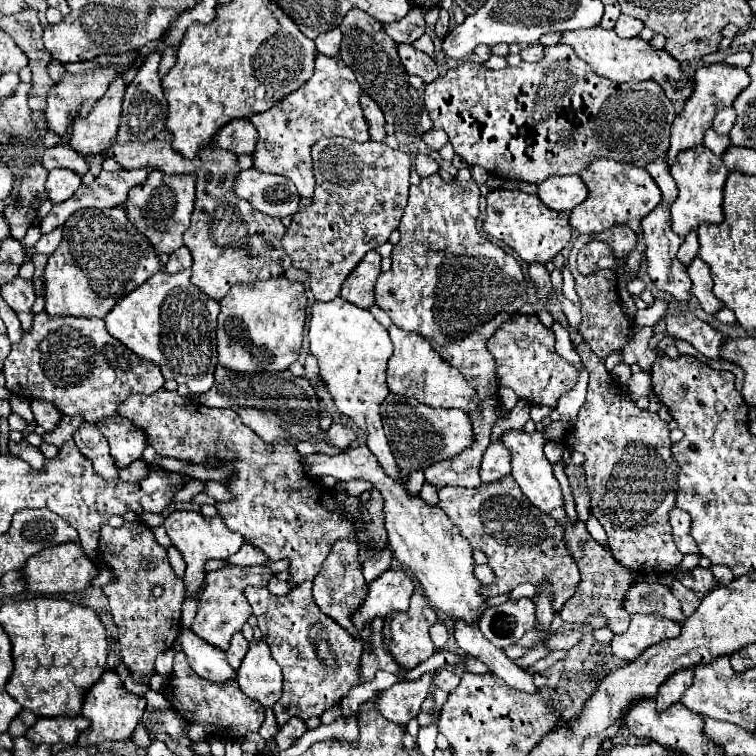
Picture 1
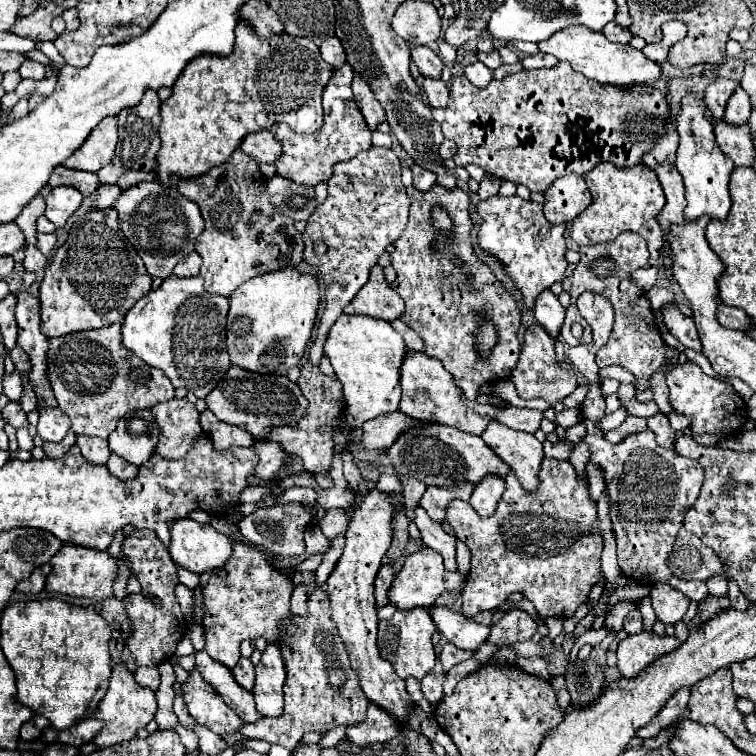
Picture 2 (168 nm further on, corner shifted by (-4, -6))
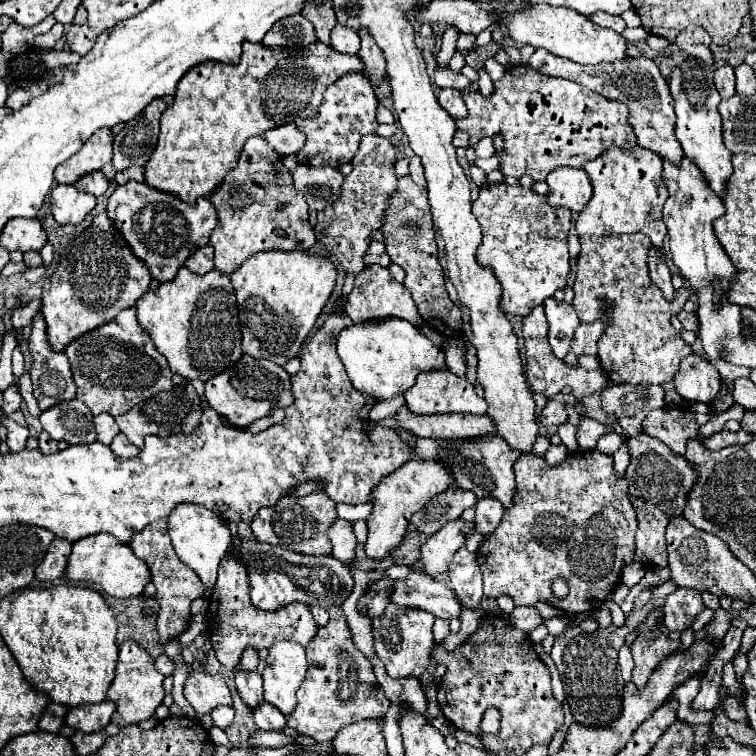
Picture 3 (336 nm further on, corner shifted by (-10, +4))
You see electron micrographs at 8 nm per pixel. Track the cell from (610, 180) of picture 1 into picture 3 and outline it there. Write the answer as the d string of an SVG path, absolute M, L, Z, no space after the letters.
M635 146L631 150L607 150L599 158L583 164L593 182L593 198L577 216L577 235L621 235L625 232L643 232L651 238L653 246L663 250L667 226L661 210L669 196L663 180L663 160L659 154Z

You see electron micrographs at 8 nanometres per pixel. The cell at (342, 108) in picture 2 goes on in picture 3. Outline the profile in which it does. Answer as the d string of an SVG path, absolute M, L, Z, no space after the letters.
M351 72L339 78L339 82L333 82L323 96L323 106L319 108L319 114L315 118L297 118L295 126L305 134L307 142L297 152L299 164L313 166L313 168L339 168L341 164L347 164L357 148L363 136L377 132L377 98L375 92L371 92L371 84L367 82L367 76L361 72Z

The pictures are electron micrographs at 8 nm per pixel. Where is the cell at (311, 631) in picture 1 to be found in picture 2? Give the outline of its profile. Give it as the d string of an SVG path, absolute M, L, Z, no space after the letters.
M315 590L309 600L309 614L305 618L291 616L283 624L283 630L279 632L277 646L285 658L285 668L287 668L287 682L285 682L285 710L283 716L279 718L261 718L255 724L243 724L241 732L245 738L257 738L257 740L267 740L269 744L279 744L287 750L297 748L299 740L303 738L305 732L329 732L335 726L353 726L365 720L365 712L369 706L369 700L365 700L365 694L361 692L357 674L349 666L349 656L345 652L345 646L341 644L341 638L337 636L337 626L333 624L329 616L329 596L325 590Z

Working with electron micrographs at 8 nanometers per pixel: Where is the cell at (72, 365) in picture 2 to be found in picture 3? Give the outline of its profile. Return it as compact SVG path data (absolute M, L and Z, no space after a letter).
M135 308L123 310L111 322L75 338L67 344L65 354L77 384L77 398L93 412L93 416L103 412L113 418L123 416L135 404L155 396L157 392L173 390L167 360L155 350L153 342L135 322Z

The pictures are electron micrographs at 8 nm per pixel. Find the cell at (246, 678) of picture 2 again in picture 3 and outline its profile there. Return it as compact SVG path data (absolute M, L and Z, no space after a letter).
M237 670L235 672L235 686L239 690L241 700L249 706L255 708L259 702L263 702L263 686L261 686L263 678L259 672L245 672L245 670Z

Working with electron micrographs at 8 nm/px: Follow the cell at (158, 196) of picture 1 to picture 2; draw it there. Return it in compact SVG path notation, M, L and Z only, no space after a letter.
M139 182L121 192L113 208L119 214L119 228L125 238L137 248L151 278L171 276L171 256L187 256L195 250L197 236L203 232L203 216L191 200L181 196L175 188L165 188L159 182Z

